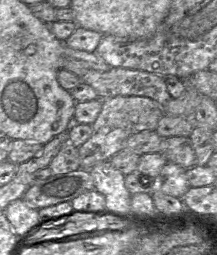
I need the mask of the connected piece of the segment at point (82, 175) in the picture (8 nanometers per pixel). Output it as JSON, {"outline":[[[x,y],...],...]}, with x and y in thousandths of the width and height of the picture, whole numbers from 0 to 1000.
{"outline":[[[364,659],[304,682],[235,686],[189,714],[147,722],[101,780],[129,808],[180,824],[286,792],[327,792],[419,745],[438,745],[438,733],[415,663]]]}

